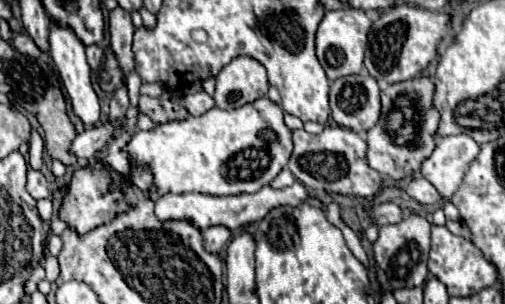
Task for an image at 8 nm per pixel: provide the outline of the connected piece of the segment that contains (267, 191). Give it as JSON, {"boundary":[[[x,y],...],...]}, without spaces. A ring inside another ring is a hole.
{"boundary":[[[294,182],[292,186],[284,188],[284,190],[276,190],[270,185],[266,185],[254,194],[238,194],[238,196],[210,196],[210,194],[162,194],[156,200],[156,216],[160,220],[190,220],[194,222],[200,230],[206,230],[208,226],[214,224],[222,224],[230,230],[240,230],[246,228],[254,222],[260,222],[272,208],[276,206],[302,206],[304,202],[308,202],[312,196],[308,194],[308,190],[300,184]]]}

